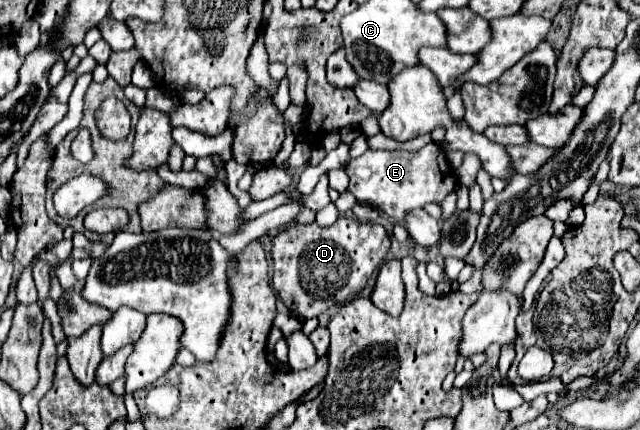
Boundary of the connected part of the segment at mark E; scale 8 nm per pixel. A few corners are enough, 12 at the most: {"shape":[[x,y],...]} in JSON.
{"shape":[[434,141],[350,159],[348,191],[404,221],[456,189]]}

